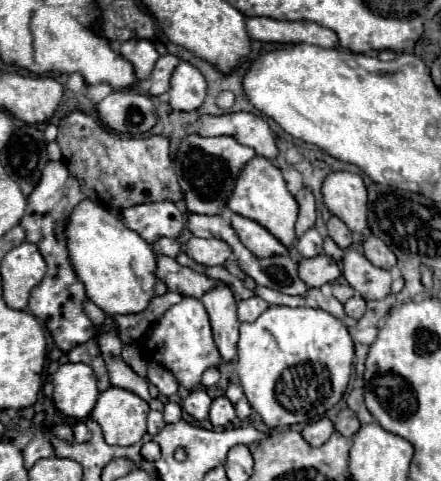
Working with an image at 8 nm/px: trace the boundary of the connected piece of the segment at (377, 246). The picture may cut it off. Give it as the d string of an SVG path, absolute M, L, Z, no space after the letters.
M368 236L362 244L362 252L364 256L378 268L384 268L384 270L390 270L396 266L396 258L394 254L390 252L390 248L376 236Z

